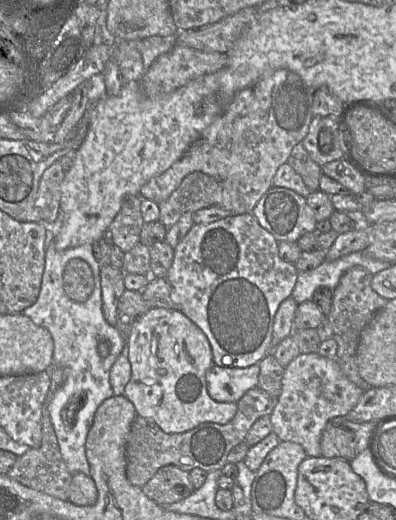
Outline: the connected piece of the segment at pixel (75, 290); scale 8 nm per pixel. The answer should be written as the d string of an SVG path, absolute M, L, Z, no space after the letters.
M72 258L67 262L62 274L62 287L70 300L76 303L88 300L94 290L94 280L84 260Z

